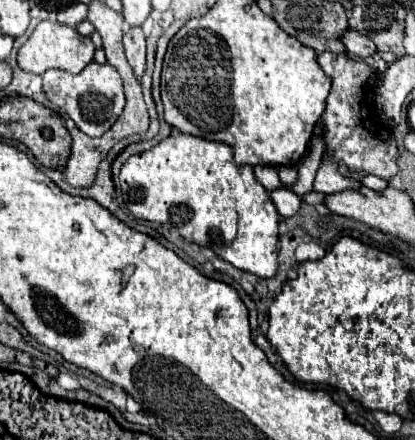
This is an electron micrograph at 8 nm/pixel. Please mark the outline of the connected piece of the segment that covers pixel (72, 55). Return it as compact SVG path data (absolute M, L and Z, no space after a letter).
M40 22L36 26L36 30L32 32L32 36L28 38L28 42L20 48L18 52L18 66L24 72L32 72L32 74L44 74L50 68L60 68L72 74L82 72L94 58L94 44L90 38L82 36L76 28L72 26L64 26L64 24L52 24L52 22Z

